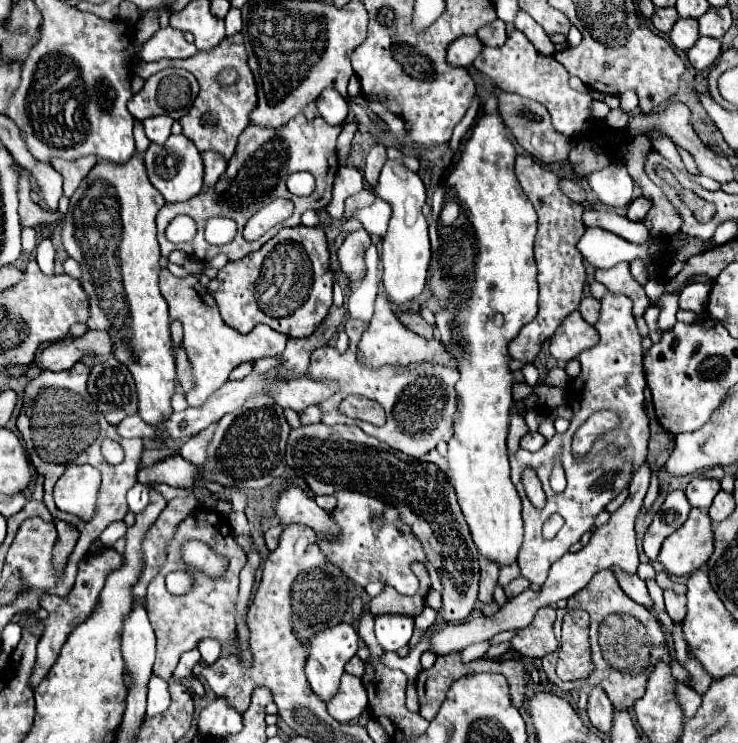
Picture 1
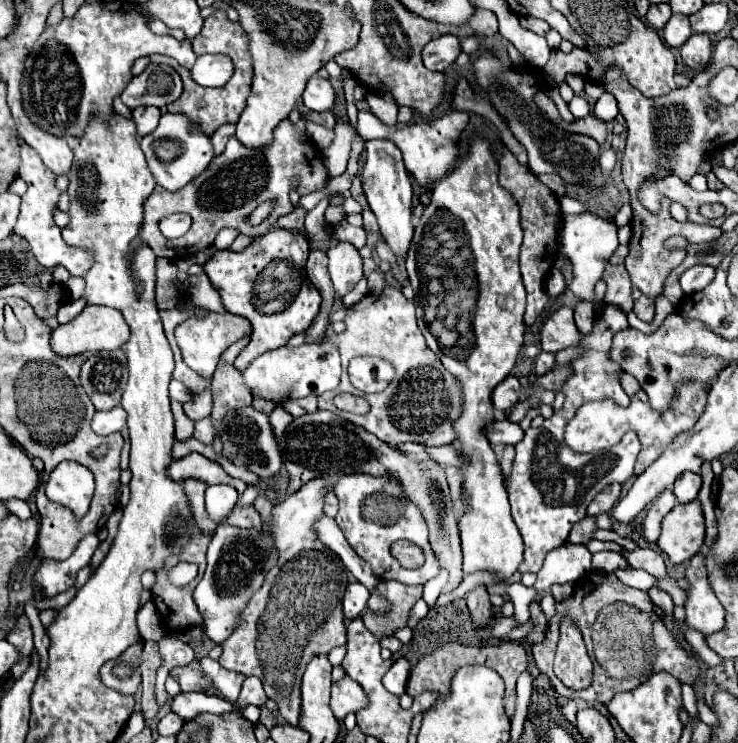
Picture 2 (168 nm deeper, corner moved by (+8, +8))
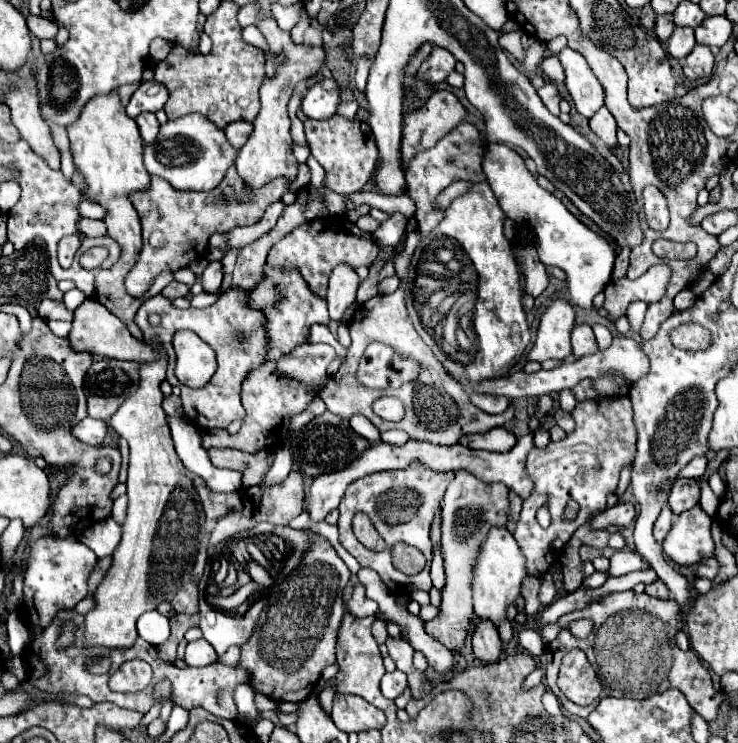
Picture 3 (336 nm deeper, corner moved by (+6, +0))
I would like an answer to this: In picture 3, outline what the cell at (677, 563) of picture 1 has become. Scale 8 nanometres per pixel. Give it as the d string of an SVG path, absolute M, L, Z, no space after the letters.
M700 506L680 514L662 542L664 552L678 566L690 566L706 556L712 556L714 540L710 536L710 524L712 518Z

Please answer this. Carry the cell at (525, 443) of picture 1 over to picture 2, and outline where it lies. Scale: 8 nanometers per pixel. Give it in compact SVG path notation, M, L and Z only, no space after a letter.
M500 420L492 422L484 428L484 434L492 446L506 446L506 444L518 444L524 438L524 430L510 422L510 420Z

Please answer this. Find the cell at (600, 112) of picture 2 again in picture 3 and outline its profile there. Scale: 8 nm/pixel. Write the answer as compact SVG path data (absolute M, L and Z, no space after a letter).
M602 106L592 118L590 118L590 128L594 130L594 134L598 138L604 140L606 146L614 148L616 146L616 132L618 132L618 126L616 126L616 120L614 116L610 114L610 110L606 106Z

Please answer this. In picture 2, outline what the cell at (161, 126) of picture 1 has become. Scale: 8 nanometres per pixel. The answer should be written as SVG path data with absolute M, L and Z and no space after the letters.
M140 106L140 108L132 110L132 118L134 118L136 126L138 126L138 134L146 136L158 126L160 110L154 108L154 106Z

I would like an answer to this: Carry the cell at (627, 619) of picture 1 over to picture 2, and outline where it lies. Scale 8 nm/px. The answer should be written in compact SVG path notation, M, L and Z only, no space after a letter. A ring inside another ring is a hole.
M592 572L584 580L580 580L576 584L574 594L568 600L556 604L556 616L550 620L544 640L532 646L532 654L534 654L536 666L540 668L540 672L544 672L550 678L550 684L558 692L558 696L582 698L588 704L610 702L614 694L634 690L636 686L644 684L648 676L662 670L672 674L680 682L684 680L682 684L690 684L690 686L694 686L700 676L698 658L686 652L682 644L670 634L662 618L654 612L654 604L648 592L624 586L614 574L602 574L598 578L598 572ZM610 604L616 604L616 608L606 608ZM564 616L570 618L582 632L582 638L594 662L594 682L590 688L580 692L560 686L558 678L554 676L554 646L558 642L560 622L564 620Z

